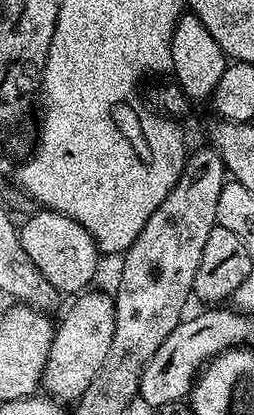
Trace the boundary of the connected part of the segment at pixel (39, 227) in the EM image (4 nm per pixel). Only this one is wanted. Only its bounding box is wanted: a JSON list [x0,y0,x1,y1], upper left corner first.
[19,210,101,294]

